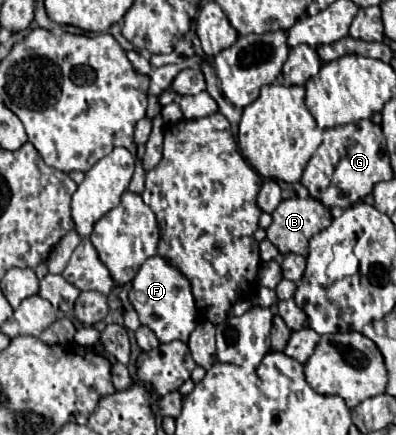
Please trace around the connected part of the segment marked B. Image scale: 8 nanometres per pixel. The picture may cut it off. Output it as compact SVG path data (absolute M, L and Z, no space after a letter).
M289 198L289 200L283 200L275 208L273 224L267 228L267 238L279 248L281 254L293 252L293 254L307 256L309 240L317 232L325 230L329 224L331 224L331 212L319 200L315 200L315 198Z

